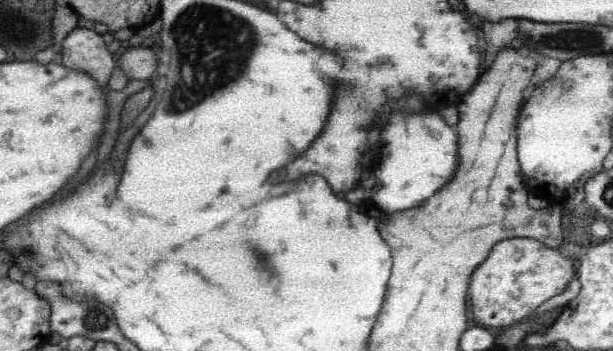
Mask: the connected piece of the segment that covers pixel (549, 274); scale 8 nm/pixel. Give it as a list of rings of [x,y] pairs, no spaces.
[[[520,236],[519,238],[500,241],[500,245],[494,245],[488,254],[488,261],[476,269],[472,281],[470,281],[469,305],[472,311],[474,325],[481,327],[504,327],[516,322],[529,314],[544,301],[552,300],[554,295],[562,293],[566,285],[574,278],[574,267],[572,261],[562,252],[558,253],[556,248],[549,248],[543,242]]]

